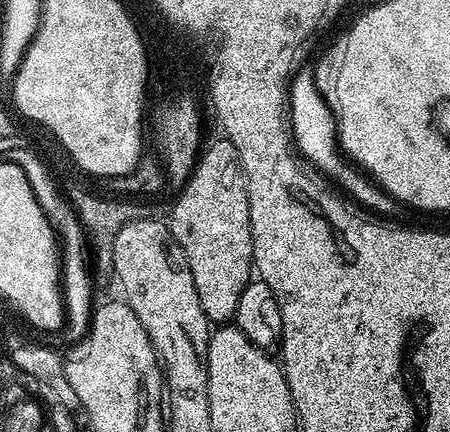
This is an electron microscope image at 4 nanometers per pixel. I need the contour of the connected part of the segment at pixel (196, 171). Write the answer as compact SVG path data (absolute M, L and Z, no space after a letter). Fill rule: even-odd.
M227 138L219 139L199 153L188 183L175 197L170 219L172 236L186 254L198 302L216 326L235 317L238 298L254 272L248 187L240 169L240 155Z

